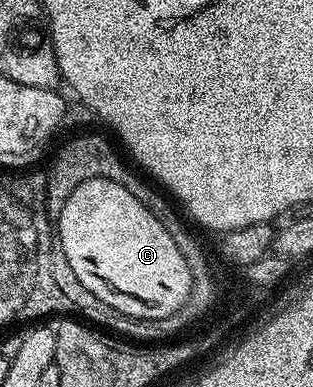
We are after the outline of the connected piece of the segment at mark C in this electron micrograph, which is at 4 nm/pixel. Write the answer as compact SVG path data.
M108 177L85 179L72 191L69 199L65 199L61 214L63 221L60 231L65 259L69 259L73 275L77 275L98 299L103 299L125 315L146 321L165 319L191 300L193 278L190 263L185 255L181 255L177 243L173 243L173 235L169 235L163 224L121 183Z

